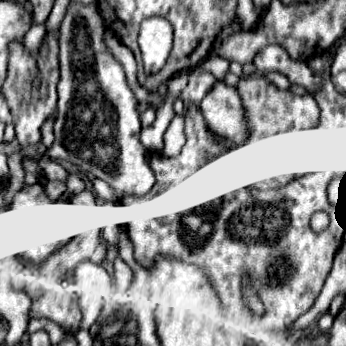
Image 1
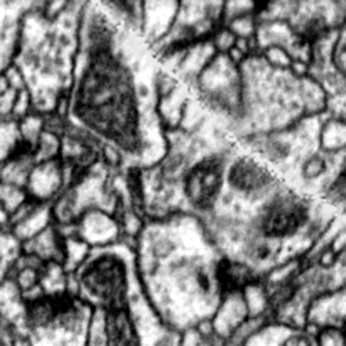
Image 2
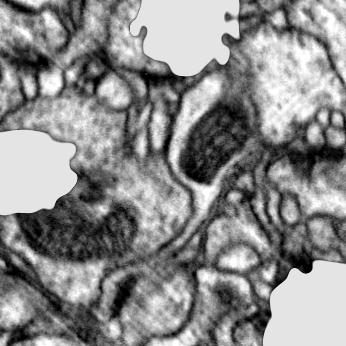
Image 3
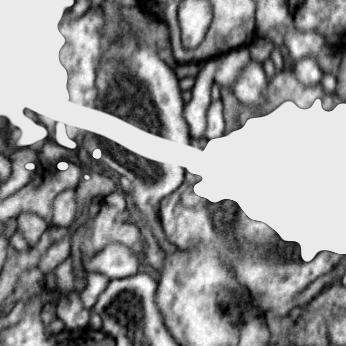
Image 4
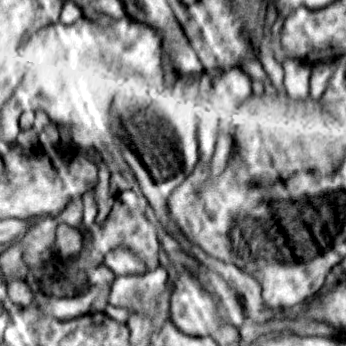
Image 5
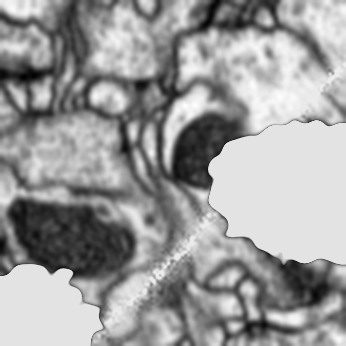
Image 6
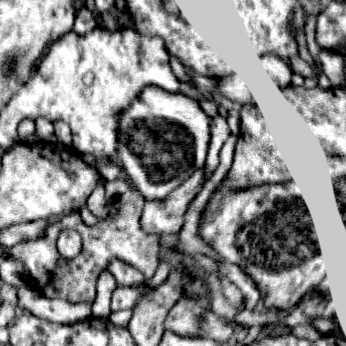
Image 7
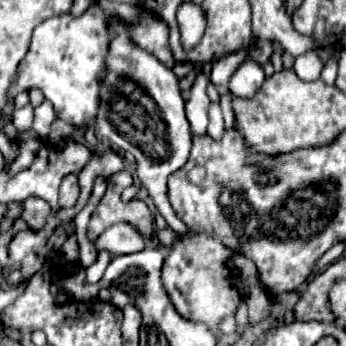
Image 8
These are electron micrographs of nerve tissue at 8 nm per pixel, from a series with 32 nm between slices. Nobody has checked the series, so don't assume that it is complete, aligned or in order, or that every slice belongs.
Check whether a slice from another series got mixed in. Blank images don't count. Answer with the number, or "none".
none

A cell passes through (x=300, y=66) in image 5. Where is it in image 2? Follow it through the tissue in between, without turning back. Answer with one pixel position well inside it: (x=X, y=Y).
(x=277, y=56)

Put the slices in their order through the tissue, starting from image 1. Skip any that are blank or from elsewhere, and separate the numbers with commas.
1, 2, 4, 8, 3, 5, 6, 7

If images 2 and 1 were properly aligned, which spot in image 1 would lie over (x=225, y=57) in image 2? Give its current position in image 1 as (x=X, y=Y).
(x=221, y=83)

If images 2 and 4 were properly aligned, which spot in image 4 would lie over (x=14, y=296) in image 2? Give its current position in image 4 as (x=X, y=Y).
(x=37, y=333)

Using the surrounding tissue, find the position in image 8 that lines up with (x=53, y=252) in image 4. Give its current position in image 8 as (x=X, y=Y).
(x=58, y=231)

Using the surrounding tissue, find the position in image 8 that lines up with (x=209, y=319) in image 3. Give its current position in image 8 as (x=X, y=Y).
(x=147, y=303)

